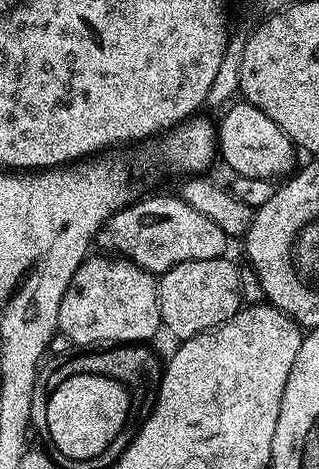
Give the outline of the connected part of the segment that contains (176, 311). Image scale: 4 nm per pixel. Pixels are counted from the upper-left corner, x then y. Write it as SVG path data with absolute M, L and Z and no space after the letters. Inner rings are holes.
M230 257L214 258L213 260L193 260L182 262L158 275L159 283L159 320L164 331L175 337L175 340L192 338L203 334L212 326L227 322L241 308L239 302L239 270L230 262Z

